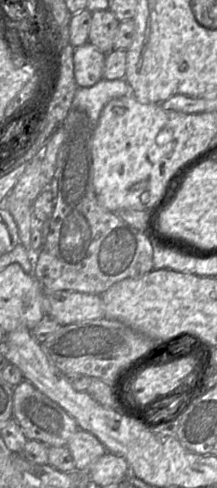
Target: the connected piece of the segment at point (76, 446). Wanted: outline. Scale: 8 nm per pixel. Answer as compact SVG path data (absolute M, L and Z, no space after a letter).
M80 429L71 437L66 447L73 457L75 470L79 472L87 472L96 460L107 453L96 436Z

